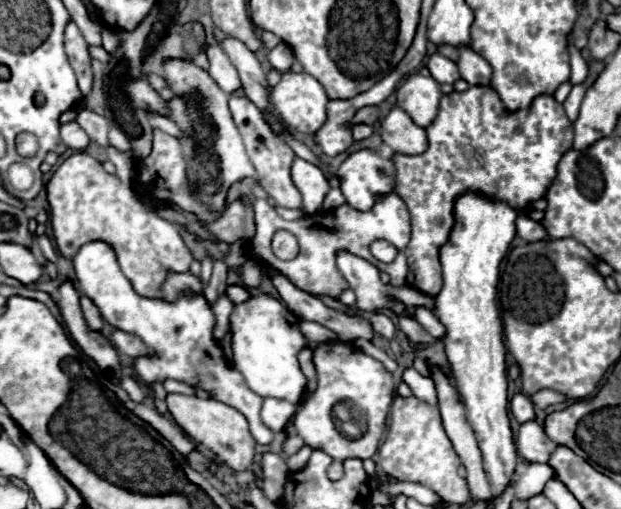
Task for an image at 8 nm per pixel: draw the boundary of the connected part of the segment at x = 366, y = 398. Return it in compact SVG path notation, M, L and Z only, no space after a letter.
M335 339L309 343L309 347L313 347L313 365L319 383L315 393L297 411L295 431L311 449L321 449L335 459L329 469L329 477L339 479L341 461L349 457L367 459L377 451L379 439L385 431L385 419L395 397L395 383L383 363L351 343Z

